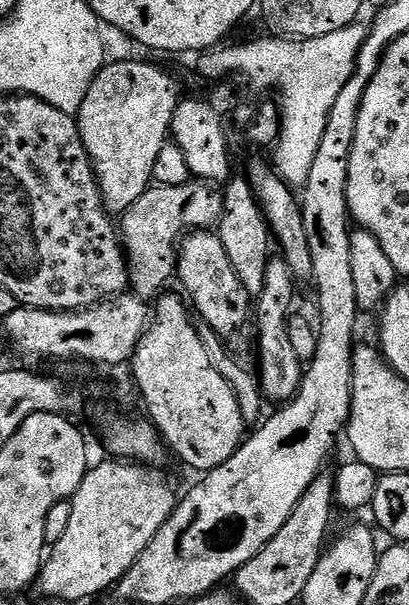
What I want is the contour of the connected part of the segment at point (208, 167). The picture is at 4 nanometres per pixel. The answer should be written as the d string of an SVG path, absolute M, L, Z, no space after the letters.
M226 84L215 86L218 87L206 99L183 97L170 125L172 140L178 145L180 152L184 152L184 160L188 160L191 175L207 184L225 183L232 174L230 150L226 147L226 122L222 119L222 110L233 104L234 94Z

